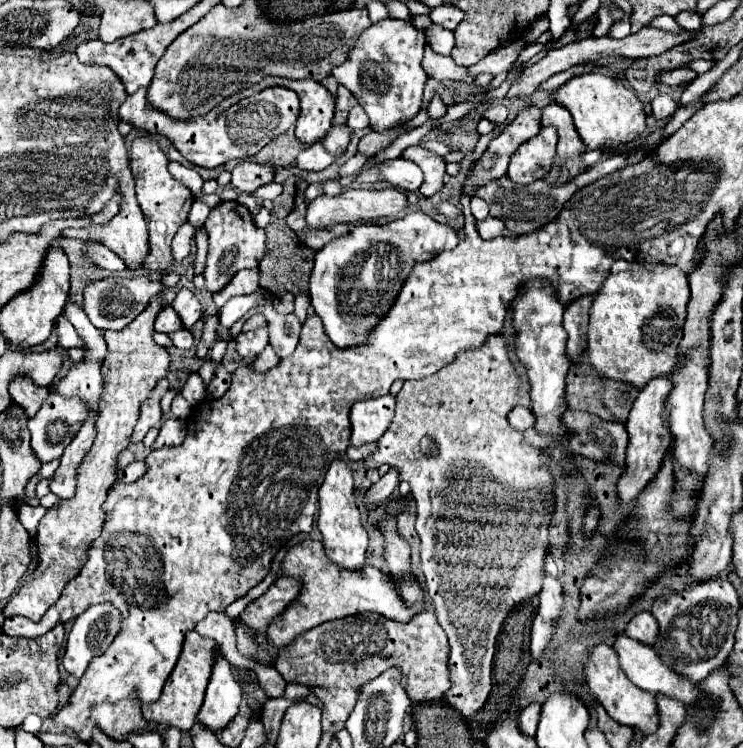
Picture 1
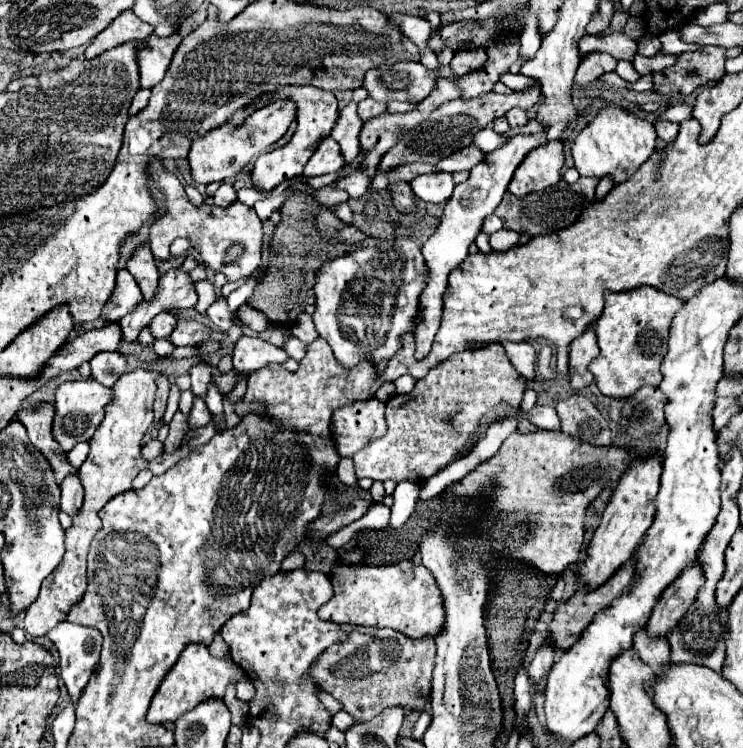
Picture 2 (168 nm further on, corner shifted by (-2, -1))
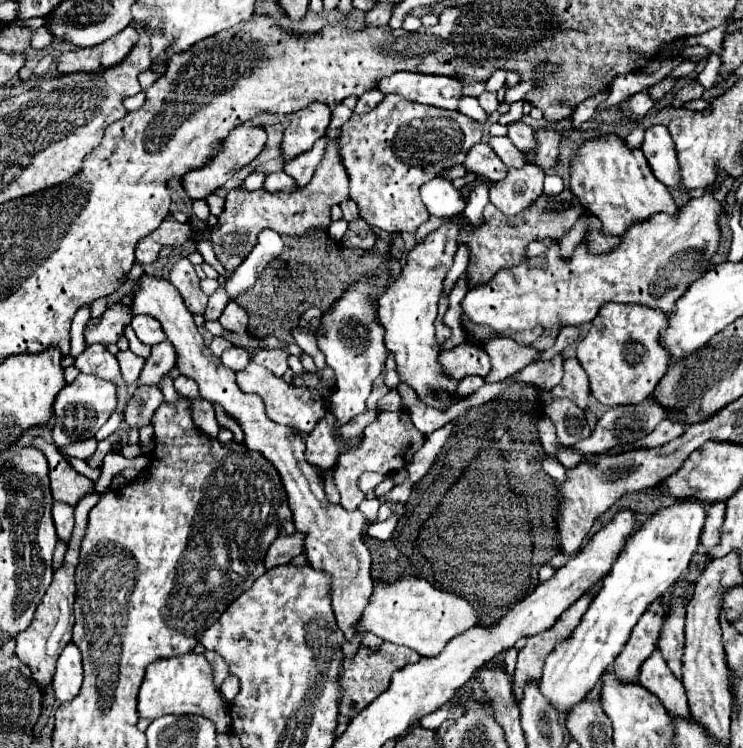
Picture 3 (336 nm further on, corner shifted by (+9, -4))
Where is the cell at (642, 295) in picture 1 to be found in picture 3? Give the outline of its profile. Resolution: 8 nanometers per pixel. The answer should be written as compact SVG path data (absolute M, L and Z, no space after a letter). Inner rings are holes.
M605 304L593 318L587 336L577 346L577 360L585 368L591 394L605 406L641 402L651 396L665 376L669 360L657 346L657 334L665 326L665 314L643 304Z

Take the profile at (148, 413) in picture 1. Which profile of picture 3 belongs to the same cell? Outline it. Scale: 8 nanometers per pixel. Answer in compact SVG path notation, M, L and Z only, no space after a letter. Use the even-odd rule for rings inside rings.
M137 386L125 408L125 422L131 426L147 426L161 402L163 402L163 394L159 388Z

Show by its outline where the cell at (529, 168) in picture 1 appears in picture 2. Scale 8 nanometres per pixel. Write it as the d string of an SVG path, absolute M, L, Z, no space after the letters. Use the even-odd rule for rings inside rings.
M550 141L538 147L536 151L530 151L528 159L524 159L524 163L520 163L520 167L516 169L512 183L508 185L508 191L512 195L524 197L528 193L556 185L562 179L560 175L560 167L564 163L562 149L564 143Z

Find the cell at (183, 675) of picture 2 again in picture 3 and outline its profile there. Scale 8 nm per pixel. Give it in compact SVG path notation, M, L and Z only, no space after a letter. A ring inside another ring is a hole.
M183 654L159 658L145 670L145 680L139 690L139 718L155 720L165 714L199 714L217 724L217 732L229 730L229 704L215 692L211 666L203 654Z

